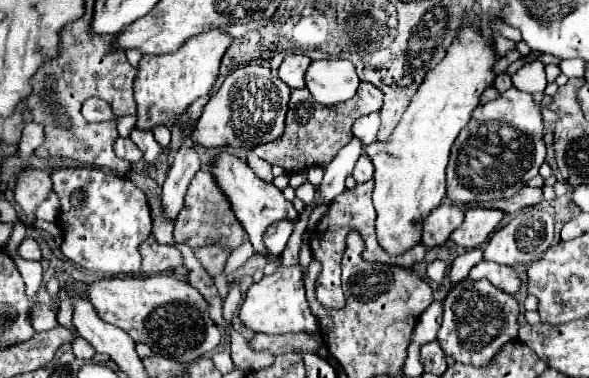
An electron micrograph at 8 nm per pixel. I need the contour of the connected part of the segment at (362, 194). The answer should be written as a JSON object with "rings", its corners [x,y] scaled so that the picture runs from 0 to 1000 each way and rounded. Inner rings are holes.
{"rings":[[[632,476],[618,481],[618,487],[604,487],[598,503],[584,503],[577,519],[570,519],[570,529],[564,529],[564,540],[557,545],[557,561],[553,571],[543,577],[537,608],[530,614],[526,624],[526,656],[530,656],[530,672],[533,683],[547,698],[547,714],[540,725],[540,741],[537,741],[537,794],[550,810],[550,815],[584,815],[587,810],[587,794],[581,778],[581,762],[577,762],[577,688],[584,677],[584,661],[587,661],[587,624],[591,614],[604,608],[615,635],[618,635],[618,667],[615,667],[615,683],[628,688],[628,693],[652,693],[652,698],[679,698],[679,704],[693,704],[699,709],[706,693],[720,688],[720,651],[710,646],[696,661],[689,661],[686,672],[679,677],[659,677],[659,667],[649,661],[649,651],[642,646],[638,635],[638,614],[635,614],[635,582],[638,582],[638,556],[632,545]]]}

